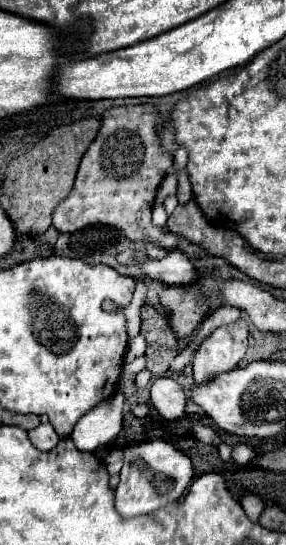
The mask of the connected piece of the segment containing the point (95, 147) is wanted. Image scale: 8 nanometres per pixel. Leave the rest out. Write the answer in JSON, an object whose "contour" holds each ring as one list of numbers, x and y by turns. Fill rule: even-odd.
{"contour":[[149,104,119,106,103,114,101,130,85,152,69,196,55,208,53,226,61,234,73,234,91,224,121,228,127,238,155,240,161,248,175,248,177,236,151,224,151,206,173,156,161,152,155,132,157,110]]}

